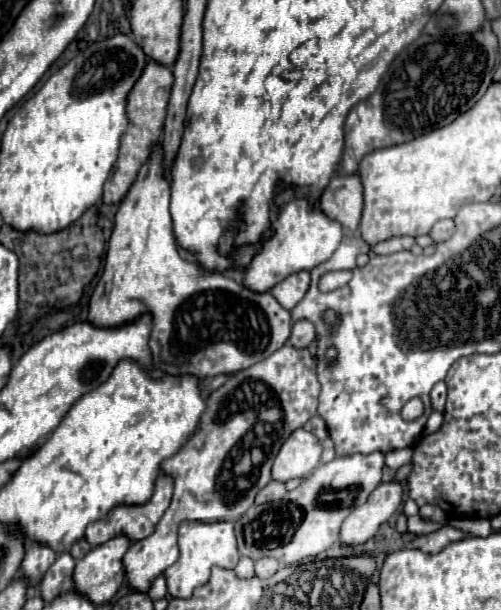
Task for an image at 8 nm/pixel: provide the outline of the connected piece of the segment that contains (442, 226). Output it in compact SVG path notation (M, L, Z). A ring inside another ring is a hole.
M442 219L442 221L438 221L438 223L432 227L430 237L432 237L436 243L440 243L440 241L450 239L452 233L454 233L454 221L452 221L452 219Z

